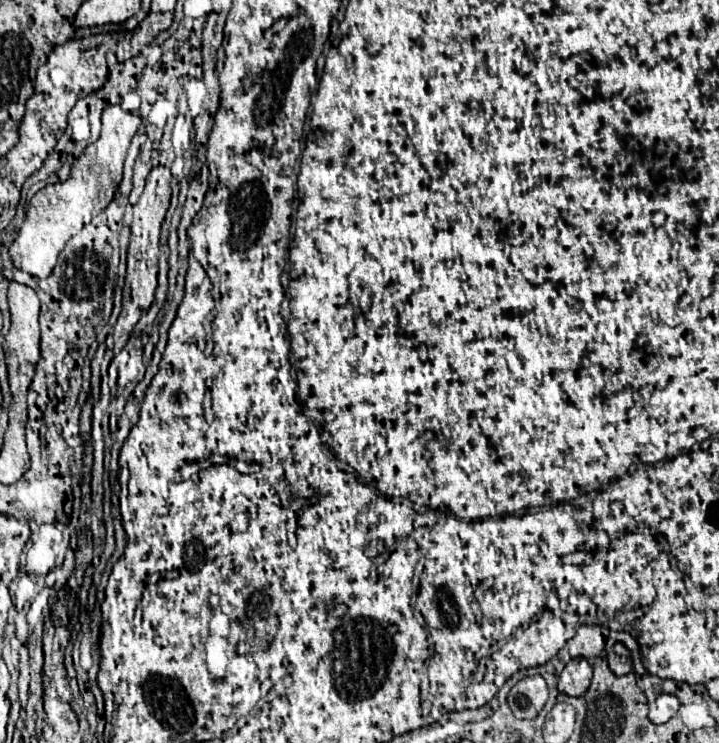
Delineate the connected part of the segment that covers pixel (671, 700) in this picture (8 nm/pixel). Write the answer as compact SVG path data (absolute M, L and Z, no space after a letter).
M663 693L659 695L655 701L649 703L649 719L655 723L655 725L663 725L667 723L673 715L677 715L679 711L679 699L675 695L669 695L669 693Z

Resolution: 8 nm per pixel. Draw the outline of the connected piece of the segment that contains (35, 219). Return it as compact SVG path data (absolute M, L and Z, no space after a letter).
M119 105L107 107L103 111L103 129L99 141L89 145L73 163L71 175L65 183L43 187L27 209L25 221L21 223L19 237L9 247L13 265L25 273L45 279L53 273L57 257L65 243L77 235L85 225L85 213L101 213L111 201L123 177L123 161L127 157L131 139L141 127L141 117L137 113L127 113Z

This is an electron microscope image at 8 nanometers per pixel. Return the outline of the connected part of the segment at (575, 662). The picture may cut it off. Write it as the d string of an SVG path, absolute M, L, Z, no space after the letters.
M571 659L559 675L559 691L571 697L579 697L589 689L593 669L585 659Z

